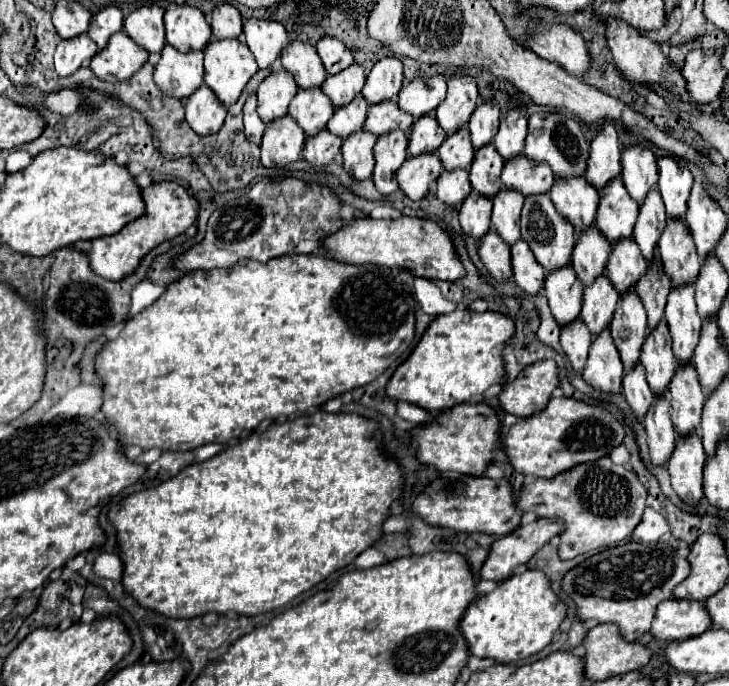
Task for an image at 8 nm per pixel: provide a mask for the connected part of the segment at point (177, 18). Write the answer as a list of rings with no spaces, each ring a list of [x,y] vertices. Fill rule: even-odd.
[[[168,5],[164,13],[166,41],[180,51],[204,49],[212,39],[212,29],[204,13],[190,5]]]

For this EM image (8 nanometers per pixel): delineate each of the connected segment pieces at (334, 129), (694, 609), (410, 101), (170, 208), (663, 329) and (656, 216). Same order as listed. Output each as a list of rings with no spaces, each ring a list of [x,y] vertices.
[[[360,93],[360,97],[354,97],[348,105],[344,105],[344,109],[334,111],[332,119],[328,121],[328,131],[342,139],[352,135],[354,131],[362,131],[366,121],[366,111],[368,111],[368,103]]]
[[[670,599],[658,605],[650,633],[656,639],[682,641],[700,635],[710,627],[712,621],[704,603],[688,599]]]
[[[444,75],[416,77],[408,81],[398,93],[398,105],[402,111],[412,117],[422,117],[426,113],[434,113],[436,107],[444,101],[446,95],[446,79]]]
[[[162,181],[154,183],[152,187],[144,189],[144,201],[146,201],[146,215],[140,219],[128,223],[122,231],[110,237],[100,237],[92,241],[92,251],[88,253],[92,271],[98,275],[110,279],[110,281],[122,281],[124,277],[132,275],[140,261],[160,243],[170,241],[176,235],[182,235],[190,225],[198,219],[198,201],[188,193],[186,187],[174,181]]]
[[[660,319],[656,329],[648,333],[640,351],[640,363],[646,367],[646,379],[652,391],[656,395],[666,395],[668,383],[676,371],[676,357],[672,353],[672,337],[664,319]]]
[[[652,187],[646,201],[640,205],[640,215],[634,225],[634,241],[640,245],[644,259],[650,263],[654,257],[654,247],[666,225],[666,209],[660,197],[660,189]]]

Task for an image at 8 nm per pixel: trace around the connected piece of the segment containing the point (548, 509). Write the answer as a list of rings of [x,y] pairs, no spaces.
[[[604,457],[596,463],[578,465],[554,479],[534,479],[534,483],[526,483],[516,507],[520,511],[532,511],[542,517],[558,517],[566,521],[558,553],[560,559],[574,559],[582,553],[624,541],[640,523],[646,509],[646,497],[648,489],[632,469],[614,465]]]

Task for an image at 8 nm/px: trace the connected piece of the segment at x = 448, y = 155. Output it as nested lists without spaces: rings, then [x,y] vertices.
[[[468,127],[460,129],[460,133],[452,133],[452,137],[446,137],[438,149],[438,155],[446,171],[468,169],[474,159],[474,147],[470,143]]]

